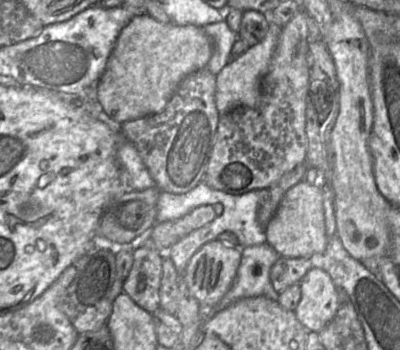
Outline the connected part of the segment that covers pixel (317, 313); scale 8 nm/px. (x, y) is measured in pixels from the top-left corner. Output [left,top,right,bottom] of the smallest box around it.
[295,265,338,333]

